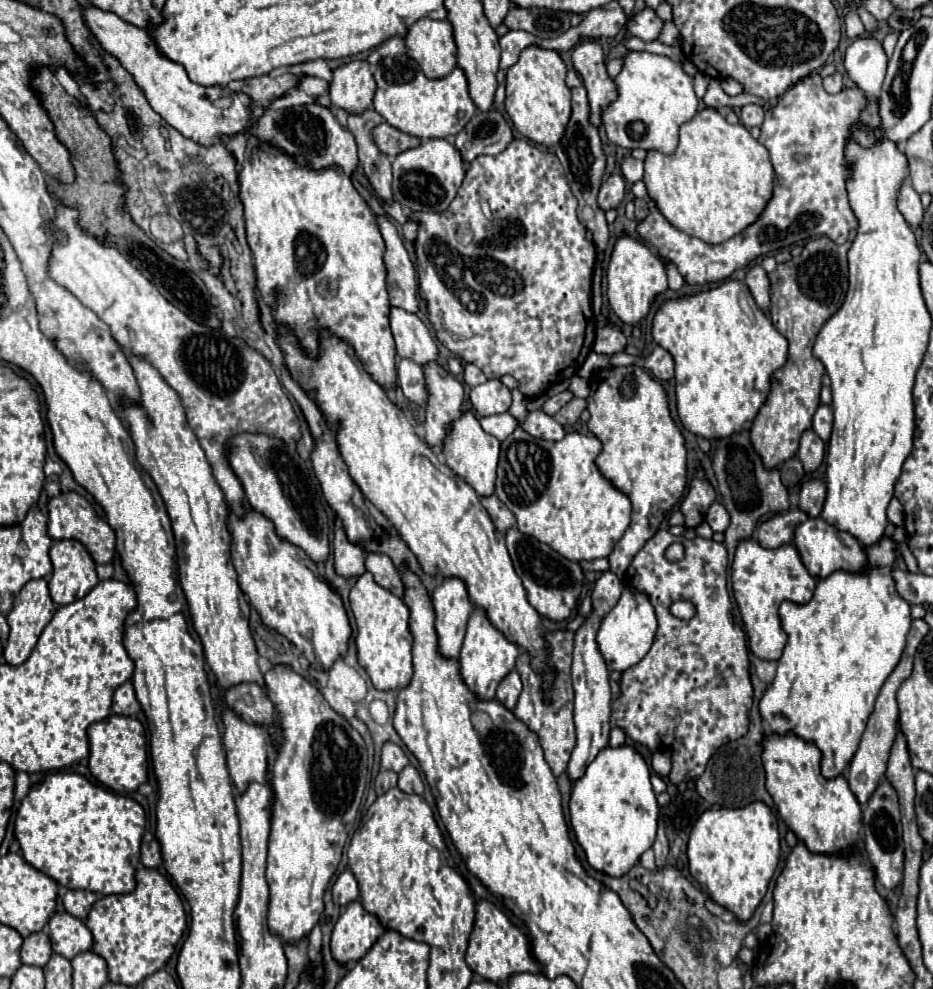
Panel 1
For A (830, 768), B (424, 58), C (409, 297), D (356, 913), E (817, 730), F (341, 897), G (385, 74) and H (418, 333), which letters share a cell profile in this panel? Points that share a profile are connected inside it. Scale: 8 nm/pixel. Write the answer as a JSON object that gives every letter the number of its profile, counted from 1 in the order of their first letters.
{"A":1,"B":2,"C":3,"D":4,"E":1,"F":5,"G":6,"H":7}

